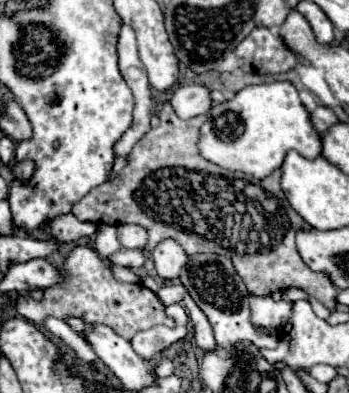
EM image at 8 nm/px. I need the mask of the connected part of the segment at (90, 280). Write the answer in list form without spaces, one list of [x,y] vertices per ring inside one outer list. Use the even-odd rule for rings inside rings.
[[[76,245],[62,265],[64,281],[60,285],[44,289],[42,301],[34,301],[30,295],[20,295],[16,301],[16,311],[24,319],[42,327],[48,315],[64,319],[66,315],[80,315],[88,323],[104,323],[112,327],[124,339],[132,339],[136,331],[150,329],[158,323],[174,325],[172,319],[164,317],[164,305],[158,301],[156,293],[138,283],[120,283],[112,277],[108,263],[90,247]]]

